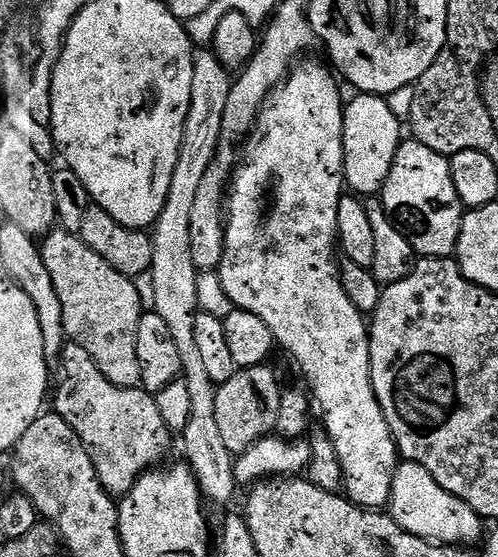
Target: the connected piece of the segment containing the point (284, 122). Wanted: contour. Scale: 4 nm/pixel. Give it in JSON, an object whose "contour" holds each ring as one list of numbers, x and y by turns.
{"contour":[[304,59,293,65,288,76,273,89,252,127,246,144,243,146,243,148,245,147,244,153,242,149,243,160,235,166,234,176,231,178,230,188,226,193,224,254,220,260,218,276,222,283,222,291,226,291,226,295,230,295,233,306,250,311,250,315,258,315,258,319,262,319,262,323,266,323,266,327,270,327,277,346,281,350,283,348,288,349,289,355,296,360,297,367,304,372,305,379,303,378,303,380,306,382,318,409,320,405,321,411,324,412,323,432,327,433,334,443,334,451,338,451,338,463,342,463,342,475,344,476,343,492,348,500,360,506,361,509,380,511,387,506,390,499,390,491,398,464,398,450,390,427,386,423,386,415,374,395,372,372,370,371,370,343,368,342,370,325,365,314,358,311,358,307,349,299,348,292,342,287,340,265,338,260,336,261,336,257,338,258,338,238,336,235,338,231,338,203,346,193,344,184,344,107,346,101,345,98,340,98,340,89,336,86,337,78,334,76,333,70,327,64,324,64,325,66,319,65,316,61,308,60]]}

